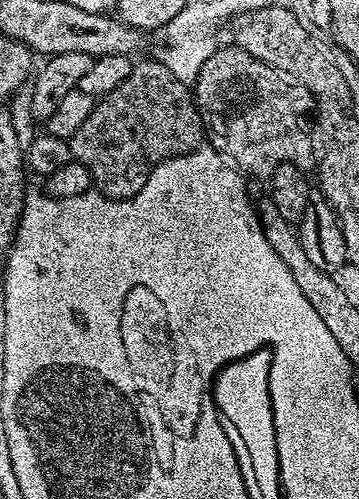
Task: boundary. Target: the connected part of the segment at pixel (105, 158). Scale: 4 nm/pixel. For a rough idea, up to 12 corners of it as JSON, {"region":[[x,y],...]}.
{"region":[[137,61],[68,139],[105,198],[197,150],[193,91]]}

